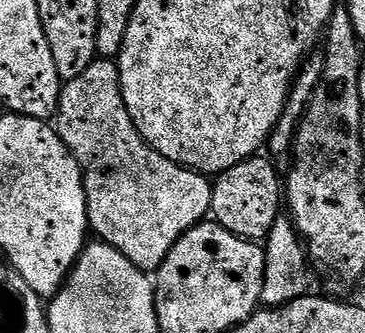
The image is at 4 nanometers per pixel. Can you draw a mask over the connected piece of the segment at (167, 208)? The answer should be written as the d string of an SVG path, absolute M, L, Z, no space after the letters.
M96 58L85 73L62 84L58 119L63 144L83 170L90 230L142 271L158 271L181 236L208 218L212 180L161 157L141 137L129 117L115 59Z

